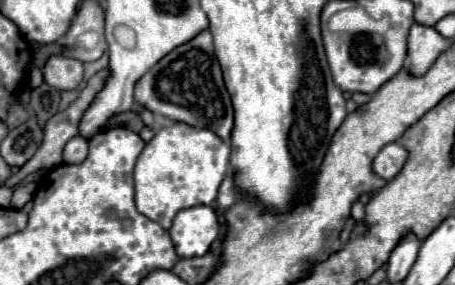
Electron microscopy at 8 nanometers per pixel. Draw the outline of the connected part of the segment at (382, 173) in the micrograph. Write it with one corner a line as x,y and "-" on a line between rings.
389,143
389,145
385,145
385,147
379,151
379,155
375,157
375,161
373,161
373,171
375,171
381,179
391,181
391,179
401,171
405,159
407,159
407,151
405,151
399,143

